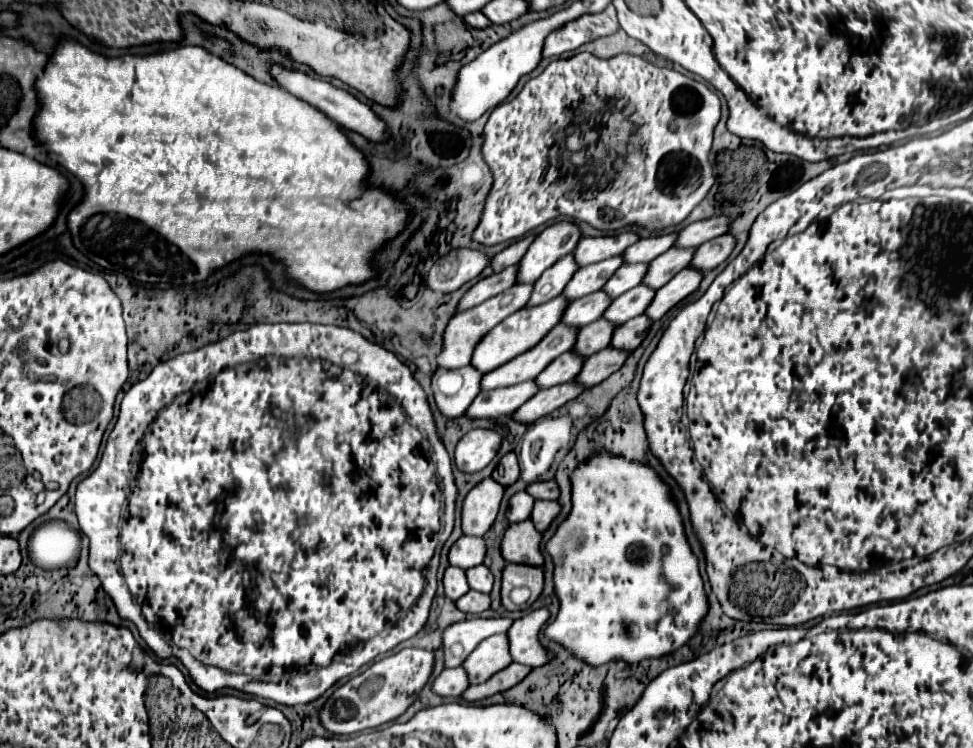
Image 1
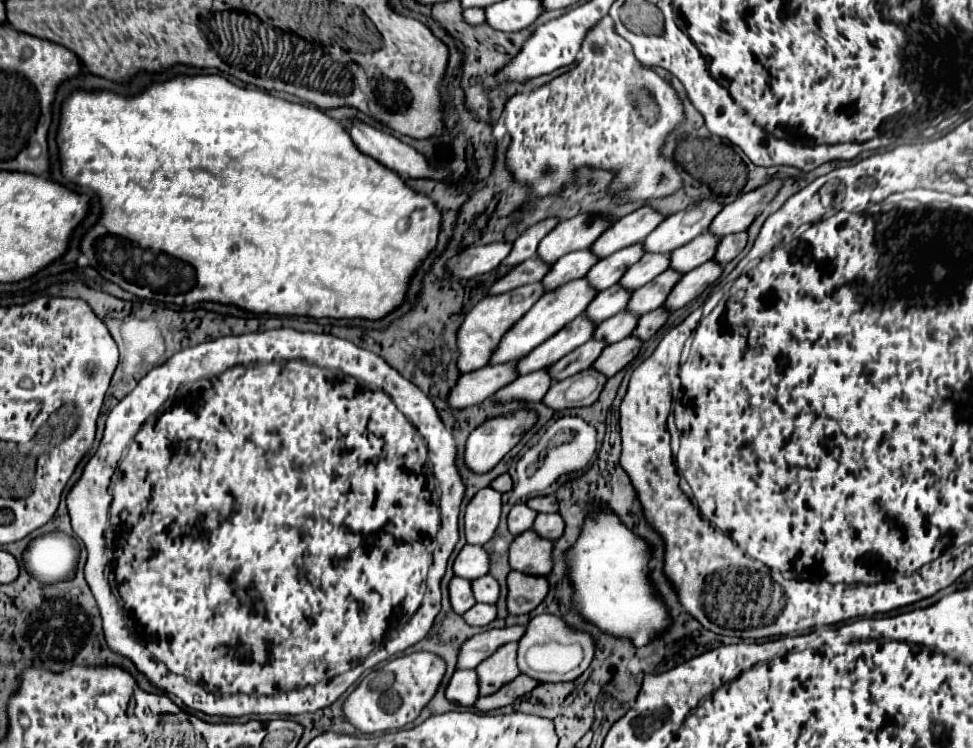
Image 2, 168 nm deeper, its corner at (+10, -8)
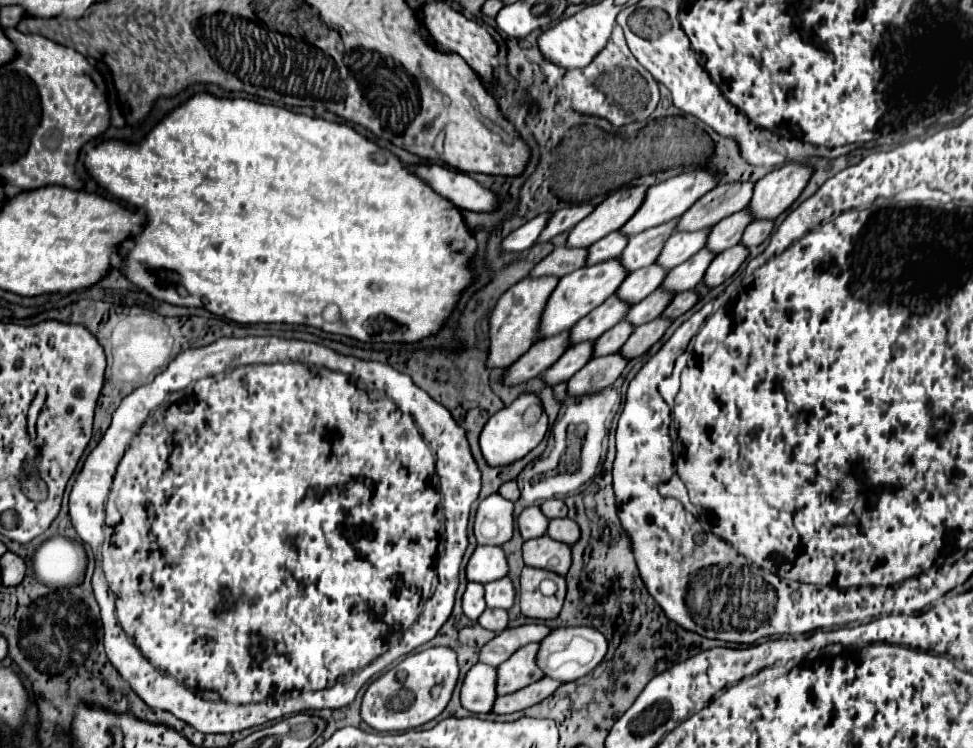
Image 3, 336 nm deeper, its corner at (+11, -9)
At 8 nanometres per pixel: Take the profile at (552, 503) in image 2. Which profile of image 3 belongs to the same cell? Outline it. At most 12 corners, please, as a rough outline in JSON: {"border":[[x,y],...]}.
{"border":[[547,500],[541,512],[547,518],[565,518],[567,506],[563,500]]}

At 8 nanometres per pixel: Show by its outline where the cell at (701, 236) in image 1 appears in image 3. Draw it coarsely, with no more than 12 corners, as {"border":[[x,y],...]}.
{"border":[[789,162],[755,182],[753,220],[777,218],[805,190],[811,164]]}

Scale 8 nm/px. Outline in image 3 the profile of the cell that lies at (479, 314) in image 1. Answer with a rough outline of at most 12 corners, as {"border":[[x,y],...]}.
{"border":[[557,276],[525,278],[491,316],[489,368],[511,366],[539,336]]}

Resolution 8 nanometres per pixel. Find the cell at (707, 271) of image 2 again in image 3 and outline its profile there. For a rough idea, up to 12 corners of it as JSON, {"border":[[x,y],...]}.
{"border":[[737,244],[707,268],[707,286],[723,284],[741,268],[749,248]]}

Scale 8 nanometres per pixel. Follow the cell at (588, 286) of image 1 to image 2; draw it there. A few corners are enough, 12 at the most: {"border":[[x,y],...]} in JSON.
{"border":[[642,243],[612,253],[586,273],[594,291],[608,289],[644,255]]}

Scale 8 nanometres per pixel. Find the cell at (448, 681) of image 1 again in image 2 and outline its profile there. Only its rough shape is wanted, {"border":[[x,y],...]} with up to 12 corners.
{"border":[[456,671],[446,687],[450,703],[472,707],[476,671]]}

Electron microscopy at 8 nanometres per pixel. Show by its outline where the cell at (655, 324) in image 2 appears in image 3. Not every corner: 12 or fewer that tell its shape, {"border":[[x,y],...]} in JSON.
{"border":[[685,290],[667,306],[665,318],[677,318],[699,300],[697,290]]}

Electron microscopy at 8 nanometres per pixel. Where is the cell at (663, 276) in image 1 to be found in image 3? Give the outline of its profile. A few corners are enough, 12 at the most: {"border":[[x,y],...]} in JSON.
{"border":[[749,208],[717,222],[707,248],[715,254],[741,242],[751,224]]}

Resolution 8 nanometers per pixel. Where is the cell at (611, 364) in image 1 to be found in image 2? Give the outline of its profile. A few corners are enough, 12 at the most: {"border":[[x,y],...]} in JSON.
{"border":[[626,337],[608,345],[594,361],[612,377],[638,355],[642,341]]}

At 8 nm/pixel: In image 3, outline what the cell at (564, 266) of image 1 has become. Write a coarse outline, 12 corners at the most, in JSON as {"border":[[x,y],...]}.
{"border":[[617,230],[589,246],[589,266],[617,258],[629,238]]}

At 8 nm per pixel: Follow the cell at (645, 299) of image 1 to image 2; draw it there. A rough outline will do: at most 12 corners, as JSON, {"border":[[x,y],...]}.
{"border":[[674,271],[660,273],[636,289],[626,311],[636,317],[650,313],[666,301],[680,279]]}

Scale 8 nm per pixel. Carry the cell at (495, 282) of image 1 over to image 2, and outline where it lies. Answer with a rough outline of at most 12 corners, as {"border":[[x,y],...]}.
{"border":[[532,257],[498,279],[488,295],[540,281],[550,265]]}

